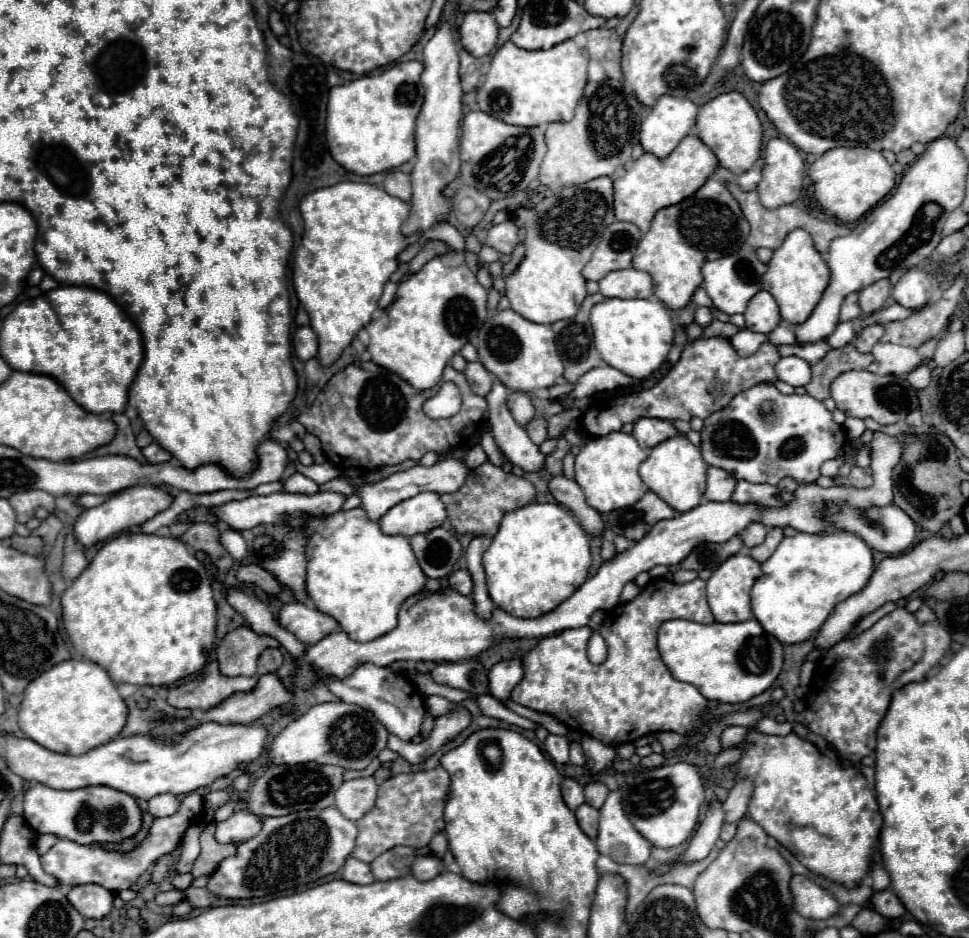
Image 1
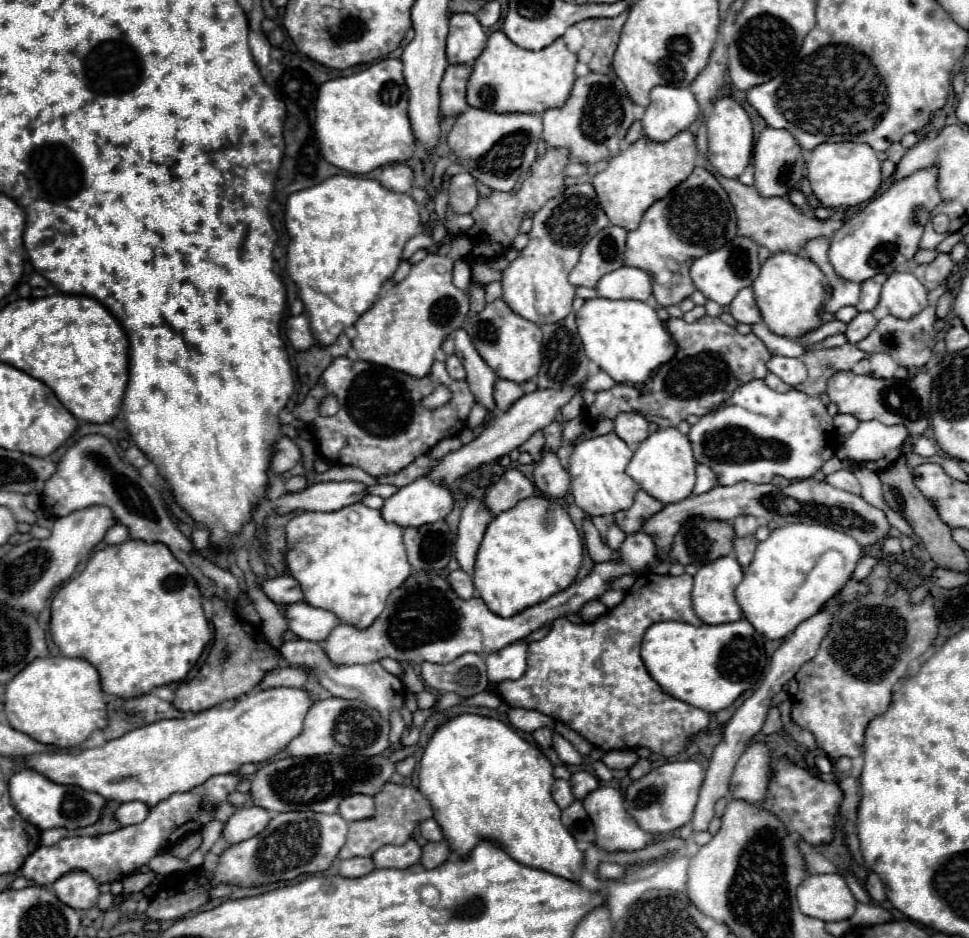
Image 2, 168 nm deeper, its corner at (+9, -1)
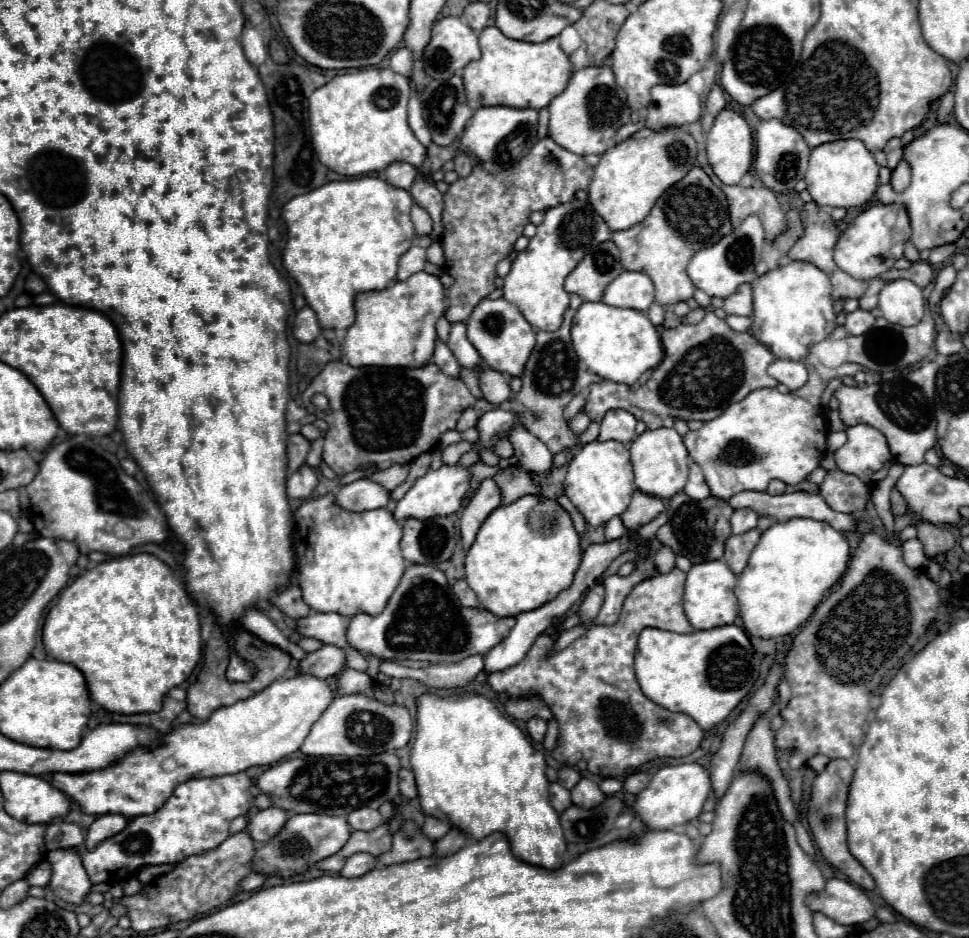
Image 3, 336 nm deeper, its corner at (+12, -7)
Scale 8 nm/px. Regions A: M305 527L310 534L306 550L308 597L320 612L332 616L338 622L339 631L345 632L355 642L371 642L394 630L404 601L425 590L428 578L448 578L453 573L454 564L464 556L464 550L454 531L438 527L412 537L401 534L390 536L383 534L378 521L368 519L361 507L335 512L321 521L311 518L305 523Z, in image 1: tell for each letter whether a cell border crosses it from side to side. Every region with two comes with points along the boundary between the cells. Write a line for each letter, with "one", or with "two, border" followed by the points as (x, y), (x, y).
A: two, border (409, 537), (409, 544), (415, 560), (427, 578)

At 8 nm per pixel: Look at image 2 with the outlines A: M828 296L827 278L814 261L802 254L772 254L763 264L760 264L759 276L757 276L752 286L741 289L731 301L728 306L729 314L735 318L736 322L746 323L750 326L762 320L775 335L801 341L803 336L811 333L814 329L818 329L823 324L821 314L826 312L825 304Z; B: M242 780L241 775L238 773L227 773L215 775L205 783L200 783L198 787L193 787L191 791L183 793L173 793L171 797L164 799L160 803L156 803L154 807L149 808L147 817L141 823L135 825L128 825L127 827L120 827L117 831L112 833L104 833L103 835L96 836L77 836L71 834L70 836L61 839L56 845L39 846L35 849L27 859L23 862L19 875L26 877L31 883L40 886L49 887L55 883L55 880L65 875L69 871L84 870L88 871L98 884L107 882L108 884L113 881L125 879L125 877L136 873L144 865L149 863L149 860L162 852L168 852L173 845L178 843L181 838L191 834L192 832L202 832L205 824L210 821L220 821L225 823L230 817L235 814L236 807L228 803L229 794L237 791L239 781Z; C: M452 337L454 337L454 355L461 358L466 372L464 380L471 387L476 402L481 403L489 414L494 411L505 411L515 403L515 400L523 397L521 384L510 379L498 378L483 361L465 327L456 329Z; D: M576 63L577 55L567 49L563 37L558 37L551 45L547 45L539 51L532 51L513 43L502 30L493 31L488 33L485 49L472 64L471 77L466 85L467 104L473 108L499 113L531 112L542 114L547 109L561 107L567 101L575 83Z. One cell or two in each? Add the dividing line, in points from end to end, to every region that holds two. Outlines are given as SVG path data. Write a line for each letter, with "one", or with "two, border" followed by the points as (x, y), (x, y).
A: two, border (752, 286), (756, 307), (762, 319)
B: one
C: two, border (497, 377), (492, 391), (495, 410)
D: one

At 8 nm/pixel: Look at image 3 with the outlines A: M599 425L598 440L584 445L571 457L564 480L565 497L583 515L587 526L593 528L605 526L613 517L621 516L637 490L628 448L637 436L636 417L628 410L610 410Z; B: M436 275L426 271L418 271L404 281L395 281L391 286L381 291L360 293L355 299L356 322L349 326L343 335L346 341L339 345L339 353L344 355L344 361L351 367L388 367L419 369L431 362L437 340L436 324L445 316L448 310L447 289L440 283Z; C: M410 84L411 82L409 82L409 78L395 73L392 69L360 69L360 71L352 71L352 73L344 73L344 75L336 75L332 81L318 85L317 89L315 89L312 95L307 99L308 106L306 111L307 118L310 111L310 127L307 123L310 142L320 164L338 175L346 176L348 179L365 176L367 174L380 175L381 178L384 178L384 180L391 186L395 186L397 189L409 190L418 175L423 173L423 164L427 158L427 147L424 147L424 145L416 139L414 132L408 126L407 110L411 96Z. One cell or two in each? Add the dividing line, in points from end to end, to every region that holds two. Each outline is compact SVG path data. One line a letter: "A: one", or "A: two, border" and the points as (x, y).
A: two, border (598, 440), (618, 440), (627, 447)
B: one
C: two, border (380, 174), (394, 161), (409, 162), (418, 174)

